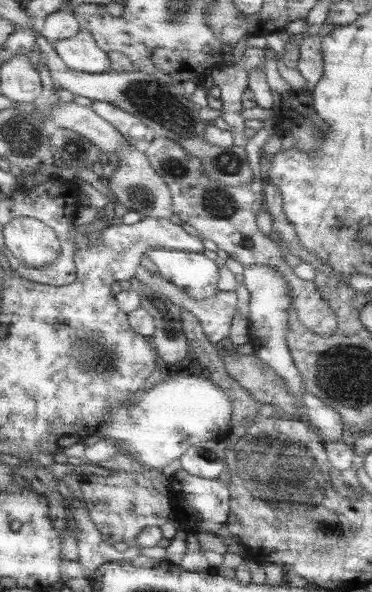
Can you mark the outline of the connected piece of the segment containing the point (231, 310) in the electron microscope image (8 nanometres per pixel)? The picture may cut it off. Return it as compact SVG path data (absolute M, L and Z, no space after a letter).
M139 267L139 269L137 269L137 273L135 273L135 277L141 281L141 285L147 285L153 293L161 293L161 295L165 295L165 297L167 297L171 303L175 303L179 309L189 311L191 315L195 315L195 317L203 323L203 329L205 329L207 337L209 337L215 345L217 345L219 341L223 341L223 339L231 337L233 321L235 321L237 307L239 307L239 295L237 295L237 293L225 293L225 291L219 291L217 295L213 295L213 297L209 297L209 299L195 301L195 299L191 299L185 291L181 291L175 283L167 281L167 279L165 279L165 277L161 277L159 273L149 273L147 269Z

